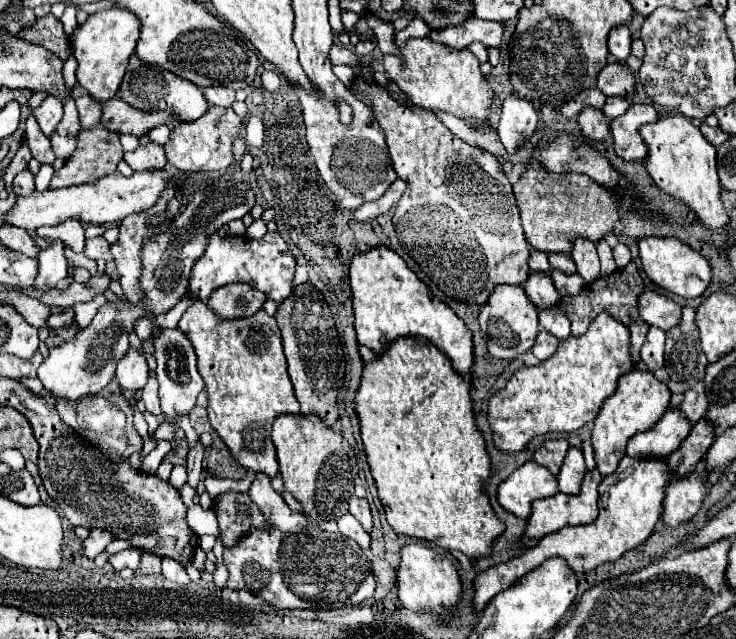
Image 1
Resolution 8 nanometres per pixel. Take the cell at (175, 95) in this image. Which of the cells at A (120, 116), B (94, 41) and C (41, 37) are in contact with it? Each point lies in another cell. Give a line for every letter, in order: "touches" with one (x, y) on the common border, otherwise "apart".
A: touches (146, 111)
B: touches (124, 73)
C: apart

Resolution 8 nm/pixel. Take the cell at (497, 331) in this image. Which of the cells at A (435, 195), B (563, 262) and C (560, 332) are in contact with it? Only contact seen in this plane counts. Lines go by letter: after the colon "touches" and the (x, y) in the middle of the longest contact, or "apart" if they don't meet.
A: touches (498, 286)
B: apart
C: touches (538, 319)

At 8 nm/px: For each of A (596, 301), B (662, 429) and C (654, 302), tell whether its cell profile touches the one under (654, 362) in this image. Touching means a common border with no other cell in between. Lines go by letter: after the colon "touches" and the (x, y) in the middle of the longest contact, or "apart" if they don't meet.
A: touches (643, 343)
B: apart
C: touches (657, 327)

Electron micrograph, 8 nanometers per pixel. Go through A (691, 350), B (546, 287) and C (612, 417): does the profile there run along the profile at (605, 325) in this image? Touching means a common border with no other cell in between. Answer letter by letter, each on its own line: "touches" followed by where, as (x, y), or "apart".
A: apart
B: apart
C: touches (612, 393)

